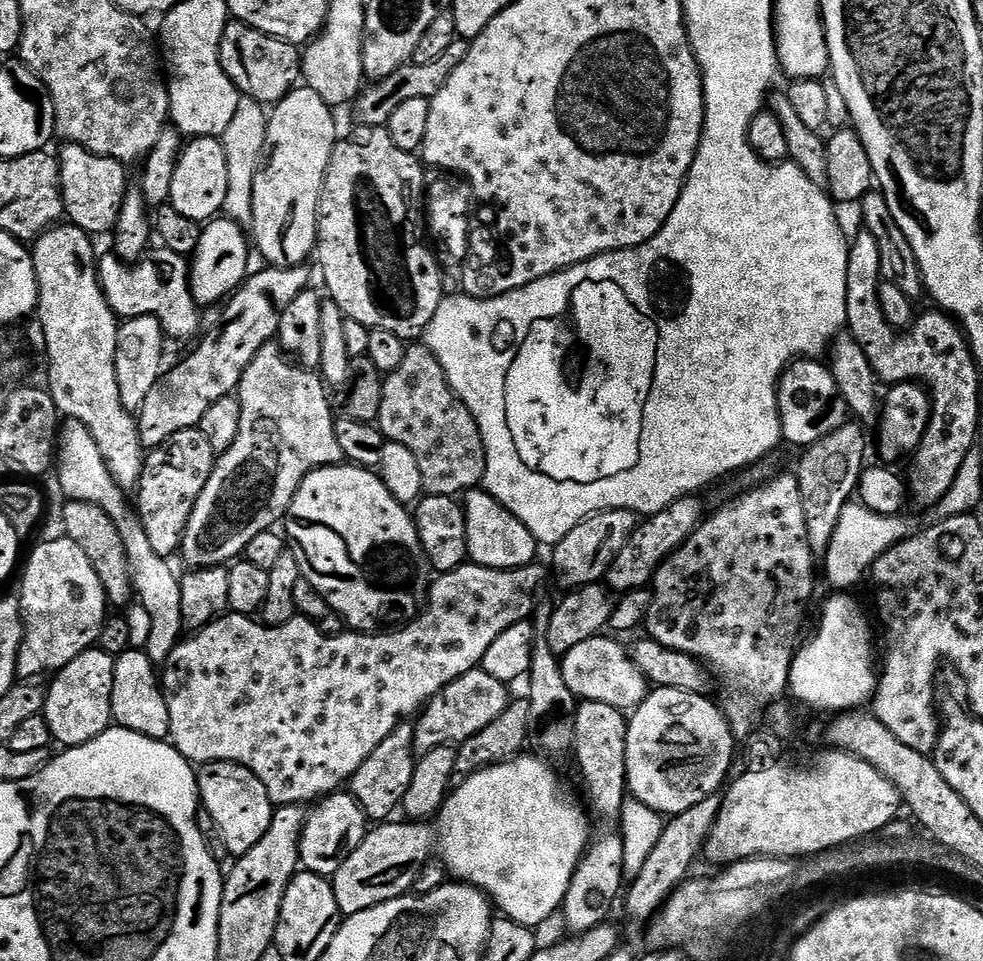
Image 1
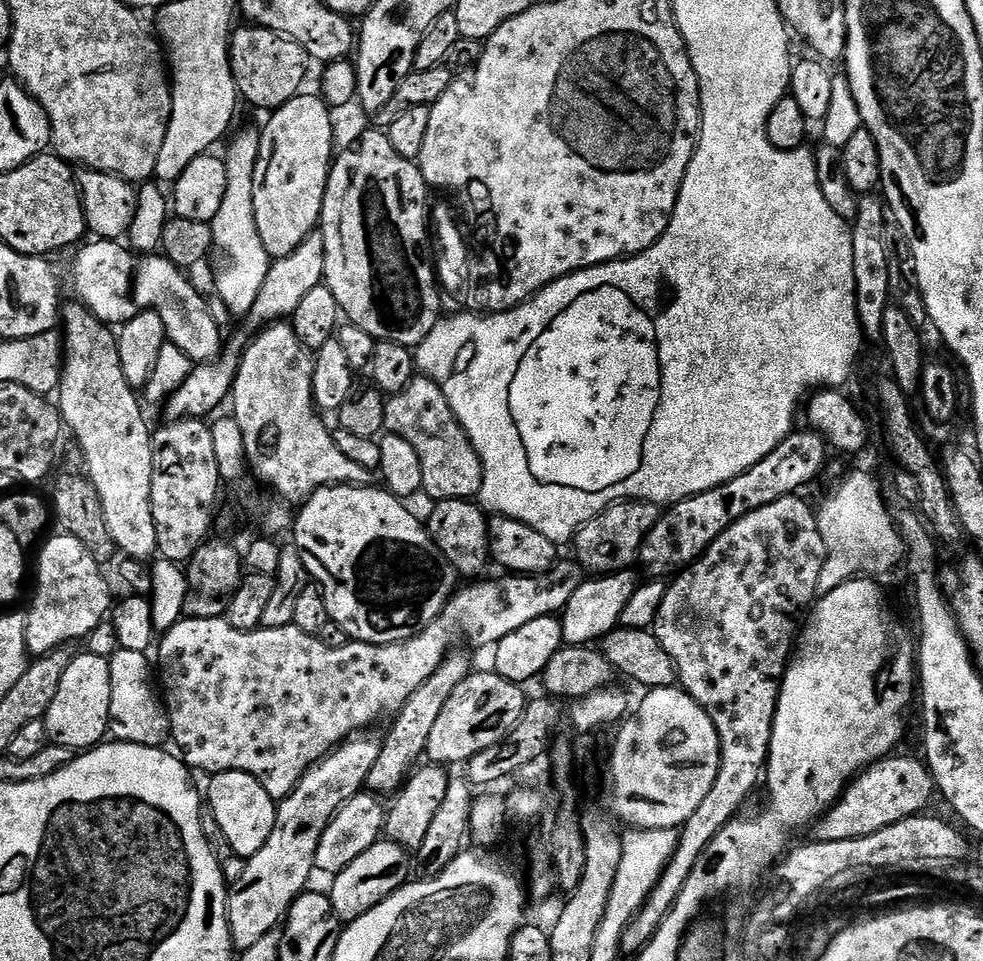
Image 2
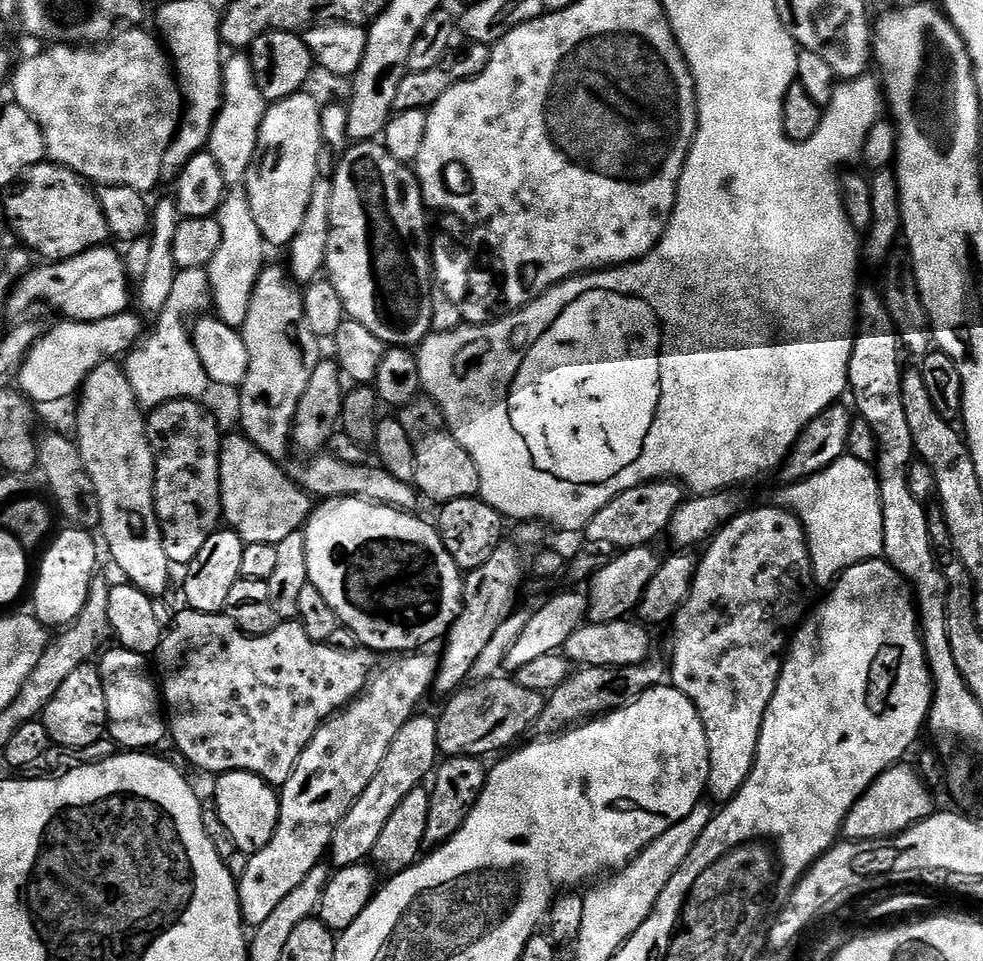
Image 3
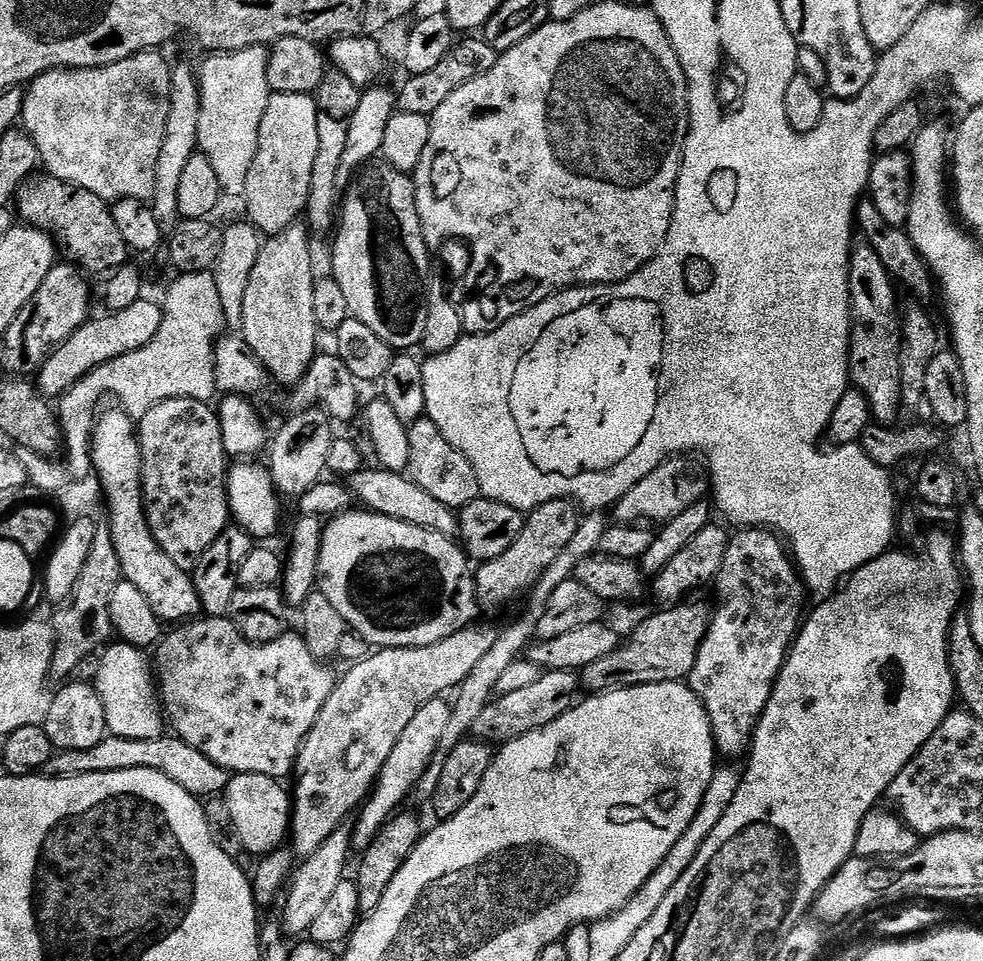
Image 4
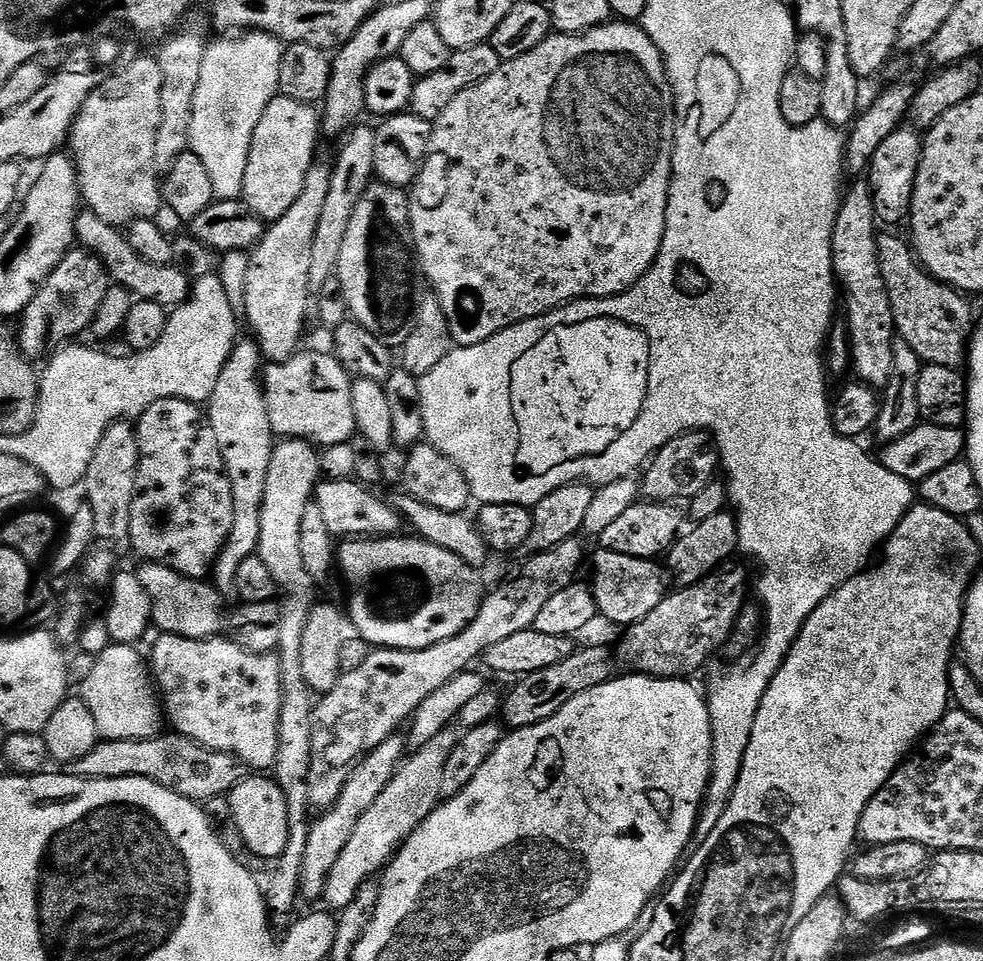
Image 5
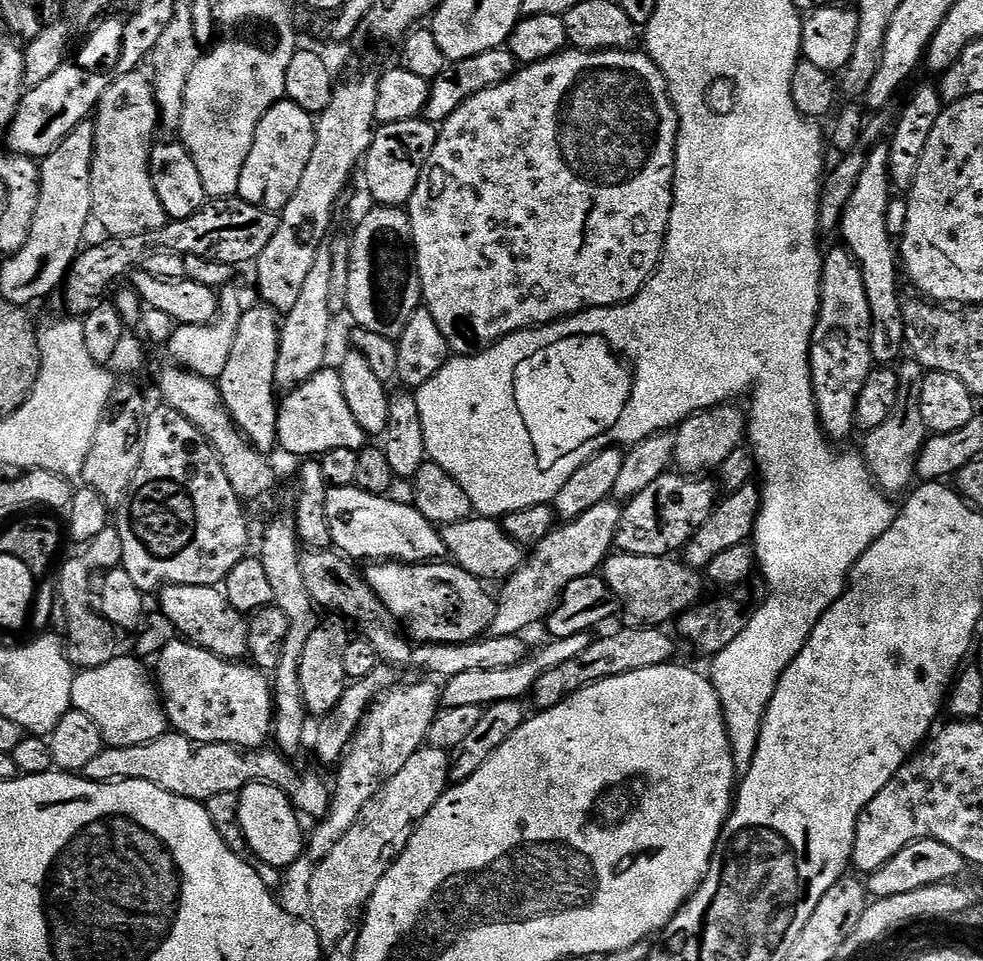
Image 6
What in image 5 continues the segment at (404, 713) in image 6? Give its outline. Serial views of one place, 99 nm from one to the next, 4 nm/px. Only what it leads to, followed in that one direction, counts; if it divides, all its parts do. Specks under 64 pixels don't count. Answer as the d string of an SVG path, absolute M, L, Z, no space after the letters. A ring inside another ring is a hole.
M401 735L391 736L382 742L368 756L356 765L350 774L346 786L342 786L342 794L326 811L319 813L311 821L309 838L306 843L306 854L302 854L302 874L300 875L300 895L305 901L319 901L326 890L326 878L330 878L330 870L334 870L334 862L338 862L346 842L350 842L350 834L358 826L358 818L374 806L374 798L390 786L396 770L400 766L406 751L405 739Z

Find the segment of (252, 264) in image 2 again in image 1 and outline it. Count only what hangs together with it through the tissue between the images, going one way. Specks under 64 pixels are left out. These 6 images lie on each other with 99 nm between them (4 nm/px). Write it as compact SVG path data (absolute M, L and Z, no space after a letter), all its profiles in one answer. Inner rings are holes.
M241 96L234 118L223 134L224 149L226 150L226 171L230 173L230 190L226 190L226 202L223 215L229 216L229 221L241 226L251 225L252 207L254 206L254 178L258 174L264 147L266 146L266 130L268 129L269 113L265 105Z

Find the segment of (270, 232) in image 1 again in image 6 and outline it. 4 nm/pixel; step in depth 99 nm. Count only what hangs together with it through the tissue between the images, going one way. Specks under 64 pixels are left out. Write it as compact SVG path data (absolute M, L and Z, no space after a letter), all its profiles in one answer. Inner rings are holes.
M282 99L258 122L246 166L242 166L242 178L238 178L238 196L246 203L264 208L267 212L283 212L286 202L294 198L298 181L310 162L310 153L314 150L316 120L313 113L302 110L290 99Z

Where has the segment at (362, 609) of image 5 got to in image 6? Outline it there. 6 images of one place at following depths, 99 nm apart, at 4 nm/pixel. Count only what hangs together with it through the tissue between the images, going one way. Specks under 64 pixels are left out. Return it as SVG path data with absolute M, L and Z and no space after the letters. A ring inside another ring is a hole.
M372 562L367 565L366 579L368 585L374 590L376 597L382 602L382 606L388 615L397 622L402 622L402 628L413 641L427 642L429 644L464 644L468 640L479 640L491 629L496 613L496 600L487 592L485 585L478 579L471 576L466 570L462 570L457 564L451 562L429 562L426 564L397 564L395 562Z

